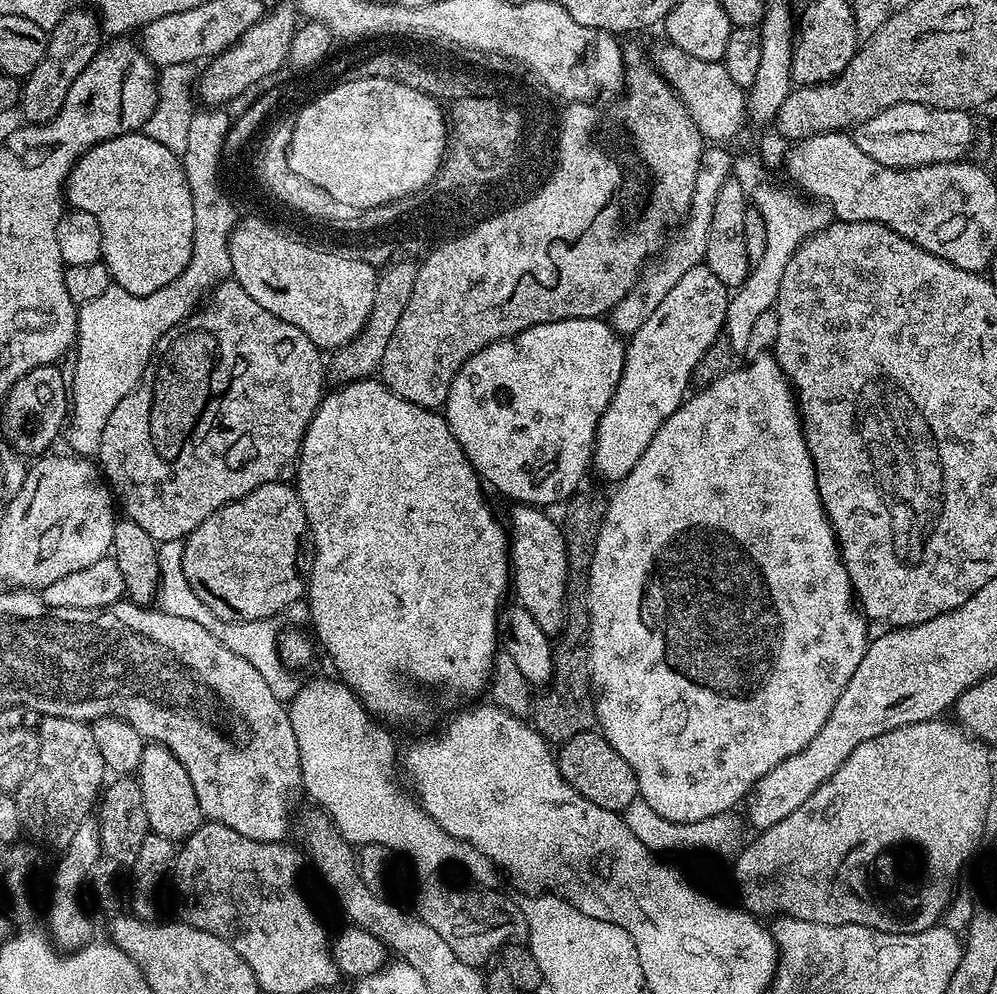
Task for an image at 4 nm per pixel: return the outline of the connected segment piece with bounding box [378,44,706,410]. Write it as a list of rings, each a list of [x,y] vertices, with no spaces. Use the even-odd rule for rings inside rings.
[[[636,44],[627,45],[624,48],[624,66],[626,69],[624,74],[626,91],[619,99],[615,102],[605,103],[608,104],[605,108],[599,108],[601,106],[599,103],[590,102],[585,107],[572,108],[572,111],[567,111],[563,140],[561,140],[560,171],[556,172],[556,176],[552,177],[552,182],[548,184],[547,188],[544,188],[544,192],[536,197],[536,200],[524,204],[515,212],[508,212],[508,215],[488,221],[484,227],[473,232],[470,236],[460,232],[437,243],[440,245],[432,253],[429,251],[423,257],[422,263],[416,269],[413,294],[410,295],[406,310],[403,311],[402,318],[399,319],[398,326],[395,327],[394,334],[391,335],[390,342],[387,343],[378,369],[379,379],[394,394],[398,394],[398,398],[406,398],[406,402],[410,402],[414,406],[433,410],[443,409],[445,402],[448,401],[450,386],[460,367],[488,344],[492,344],[496,340],[511,340],[519,332],[525,332],[546,322],[573,320],[574,318],[600,318],[611,313],[612,308],[618,306],[618,302],[622,302],[622,298],[626,298],[628,291],[636,285],[641,272],[651,261],[648,259],[656,251],[658,251],[657,253],[661,251],[662,245],[665,243],[664,231],[667,230],[668,223],[675,216],[687,217],[688,209],[691,208],[694,198],[694,182],[698,178],[698,170],[704,157],[706,147],[704,135],[700,133],[698,126],[694,126],[694,118],[690,118],[690,110],[686,110],[686,106],[680,101],[679,94],[664,81],[660,71],[652,65],[647,51],[643,52]]]

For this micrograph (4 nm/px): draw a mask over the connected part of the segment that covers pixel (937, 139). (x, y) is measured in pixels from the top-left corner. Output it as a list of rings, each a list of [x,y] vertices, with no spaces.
[[[900,104],[882,110],[851,129],[852,141],[862,154],[891,168],[921,168],[927,164],[954,164],[965,159],[976,128],[972,116],[962,110],[944,110],[926,105]]]

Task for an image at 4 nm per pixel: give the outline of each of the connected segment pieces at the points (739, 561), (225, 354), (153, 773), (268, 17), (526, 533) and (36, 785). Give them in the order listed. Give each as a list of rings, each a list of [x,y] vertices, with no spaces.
[[[775,355],[756,356],[749,364],[744,364],[741,368],[740,365],[733,367],[731,372],[718,378],[718,382],[707,384],[705,388],[693,391],[680,405],[680,409],[674,414],[670,414],[670,418],[666,418],[666,422],[662,422],[662,426],[654,434],[654,438],[650,438],[650,446],[646,446],[642,458],[638,458],[634,470],[630,474],[626,474],[624,479],[615,485],[615,488],[616,493],[610,496],[608,509],[604,512],[608,521],[607,524],[604,524],[603,536],[600,536],[599,552],[596,552],[595,572],[592,572],[592,587],[586,596],[589,616],[586,651],[595,660],[596,685],[600,687],[600,712],[596,716],[596,722],[599,731],[608,740],[610,746],[633,768],[637,778],[639,799],[645,800],[650,806],[650,810],[662,814],[662,818],[666,818],[670,822],[698,822],[702,818],[710,818],[714,814],[733,811],[737,807],[735,804],[740,799],[743,801],[759,780],[766,774],[770,774],[770,770],[774,770],[774,766],[778,766],[778,762],[798,754],[798,750],[806,747],[814,738],[814,734],[818,734],[818,730],[822,730],[822,726],[826,726],[826,718],[830,718],[830,710],[834,710],[834,702],[838,702],[842,690],[846,690],[846,682],[850,682],[858,662],[862,662],[862,658],[866,654],[870,643],[867,628],[869,625],[854,603],[852,583],[840,557],[840,548],[836,545],[836,535],[832,529],[832,523],[829,522],[820,501],[814,462],[810,450],[806,446],[804,425],[796,403],[795,391],[789,384],[784,371],[778,366]]]
[[[229,278],[217,284],[210,293],[210,299],[203,306],[197,307],[192,315],[181,324],[174,325],[152,351],[152,357],[140,375],[140,383],[118,406],[114,406],[114,414],[106,418],[106,430],[102,430],[102,446],[98,453],[98,464],[103,477],[115,499],[115,503],[122,509],[127,519],[138,522],[146,534],[157,542],[163,540],[183,541],[194,531],[214,510],[250,494],[263,484],[278,484],[288,482],[295,477],[296,462],[300,458],[300,447],[304,441],[304,432],[310,426],[314,414],[318,410],[320,401],[326,395],[326,360],[322,358],[321,349],[316,347],[298,326],[290,326],[290,322],[282,322],[282,318],[274,318],[270,310],[262,310],[246,290]]]
[[[147,743],[143,750],[141,764],[136,771],[136,779],[142,790],[149,831],[153,835],[173,842],[183,842],[194,830],[200,828],[204,822],[204,815],[198,804],[193,783],[190,782],[186,768],[169,748],[161,744]]]
[[[291,3],[280,4],[277,8],[269,7],[264,15],[234,46],[230,46],[225,52],[211,57],[208,64],[198,76],[198,100],[204,106],[228,106],[235,96],[243,94],[247,88],[255,86],[259,80],[272,76],[280,67],[288,64],[288,51],[290,42],[294,38],[298,27],[298,12]]]
[[[516,504],[510,524],[510,588],[515,603],[520,604],[542,626],[550,638],[564,628],[564,603],[570,599],[568,590],[568,547],[564,530],[547,516],[540,506]]]
[[[57,716],[43,717],[39,722],[40,732],[36,734],[39,762],[16,789],[14,797],[25,831],[38,841],[62,850],[70,844],[82,822],[89,819],[108,769],[89,723]]]

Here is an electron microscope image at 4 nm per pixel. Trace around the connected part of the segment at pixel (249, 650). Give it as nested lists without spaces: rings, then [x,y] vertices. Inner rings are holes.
[[[183,582],[161,583],[158,593],[158,608],[159,611],[166,614],[174,614],[174,618],[190,618],[190,622],[198,622],[198,626],[210,630],[210,634],[214,634],[214,638],[218,638],[218,642],[222,642],[222,646],[226,646],[226,650],[234,650],[234,654],[238,654],[238,658],[246,658],[246,662],[250,662],[250,666],[254,666],[254,670],[258,670],[258,674],[262,674],[262,679],[266,681],[266,686],[270,686],[274,698],[289,702],[298,694],[302,680],[296,677],[299,675],[289,668],[284,663],[284,659],[280,657],[282,627],[280,628],[279,619],[226,622],[222,618],[218,618],[218,614],[214,614],[214,610],[210,610],[210,606],[206,606],[206,602],[202,602],[202,598],[198,598],[198,594],[194,594],[194,590],[190,590],[190,586]]]

